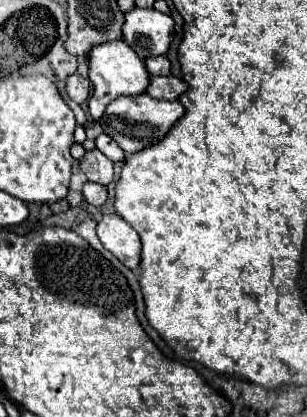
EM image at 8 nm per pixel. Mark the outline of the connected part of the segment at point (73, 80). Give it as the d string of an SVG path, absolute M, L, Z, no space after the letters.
M73 73L73 75L67 77L67 93L69 93L69 97L71 97L75 103L87 101L89 91L91 91L91 81L89 81L89 79L81 77L79 73Z

